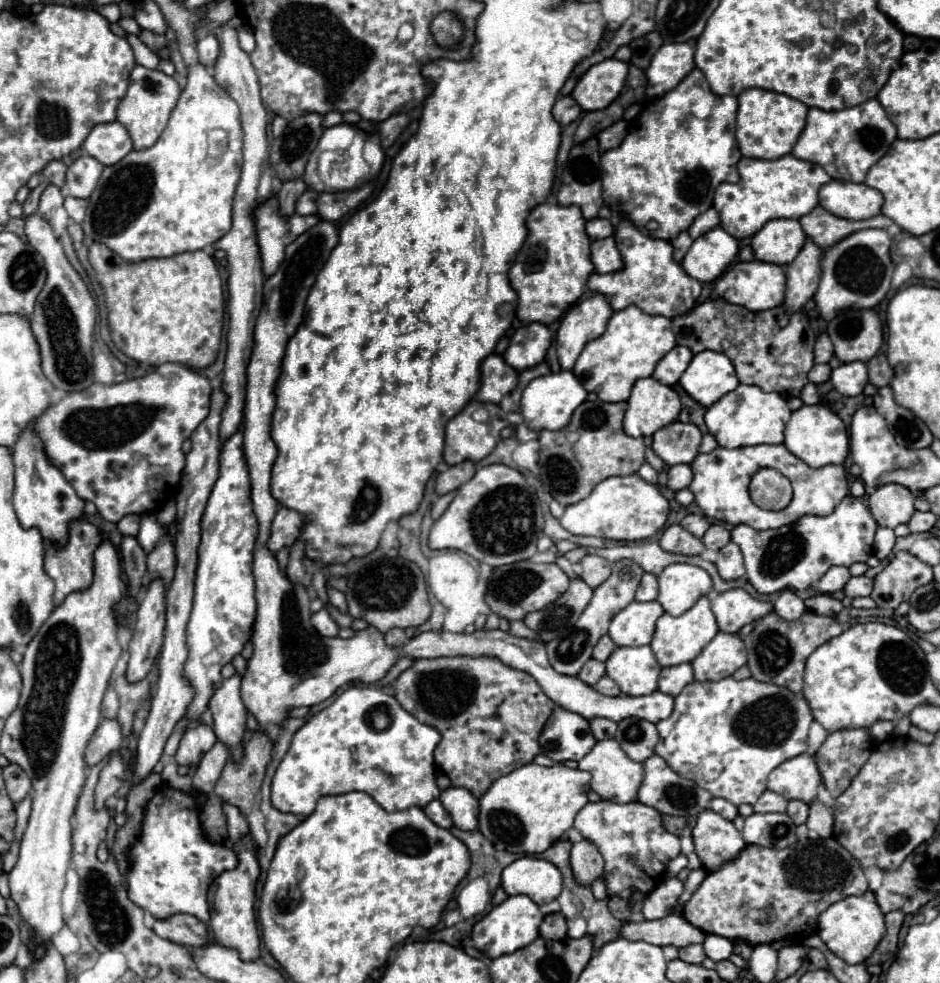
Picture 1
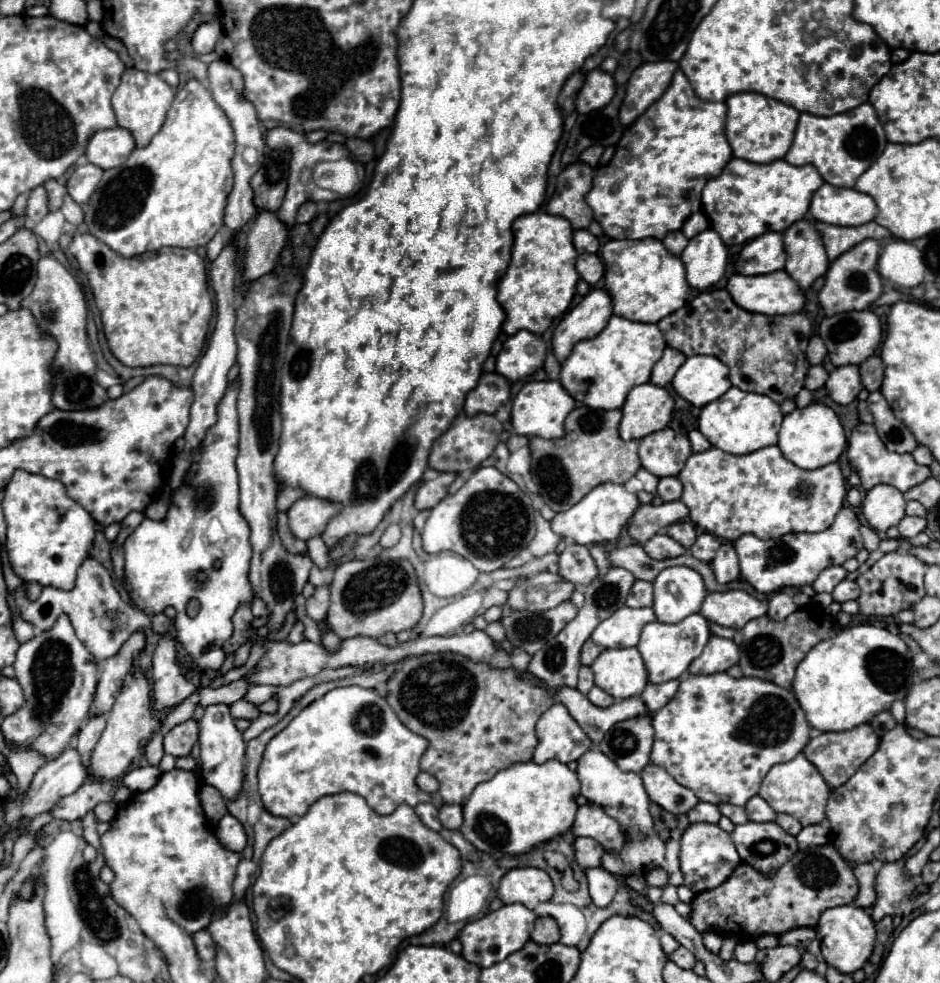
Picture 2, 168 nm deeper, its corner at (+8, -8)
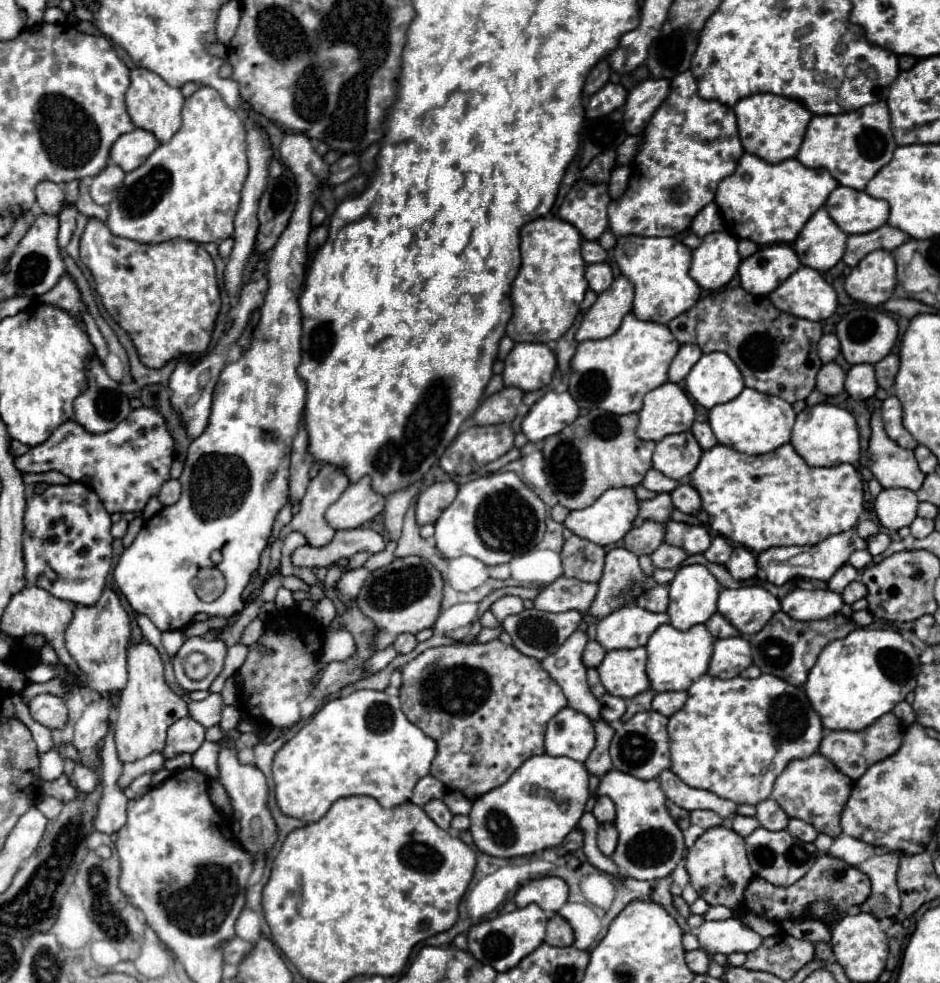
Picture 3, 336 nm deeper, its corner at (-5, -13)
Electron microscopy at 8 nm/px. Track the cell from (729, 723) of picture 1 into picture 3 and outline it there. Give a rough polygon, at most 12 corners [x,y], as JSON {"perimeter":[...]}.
{"perimeter":[[703,674],[669,718],[671,772],[757,806],[821,718],[771,674]]}

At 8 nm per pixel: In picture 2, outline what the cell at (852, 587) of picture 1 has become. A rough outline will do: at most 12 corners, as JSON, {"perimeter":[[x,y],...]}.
{"perimeter":[[844,579],[834,587],[838,603],[856,599],[860,589],[856,581]]}

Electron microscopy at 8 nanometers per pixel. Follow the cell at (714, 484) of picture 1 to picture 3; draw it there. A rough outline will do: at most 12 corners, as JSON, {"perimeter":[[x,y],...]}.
{"perimeter":[[717,444],[687,482],[709,526],[755,554],[817,544],[865,510],[855,466],[791,444]]}

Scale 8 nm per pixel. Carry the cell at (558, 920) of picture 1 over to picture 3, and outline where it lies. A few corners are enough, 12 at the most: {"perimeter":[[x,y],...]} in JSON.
{"perimeter":[[565,918],[547,922],[547,944],[571,946],[573,930]]}

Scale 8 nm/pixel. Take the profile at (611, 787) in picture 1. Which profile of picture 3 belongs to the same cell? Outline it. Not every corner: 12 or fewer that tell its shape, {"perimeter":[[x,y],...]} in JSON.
{"perimeter":[[621,770],[597,796],[617,808],[611,860],[635,880],[667,878],[683,832],[657,780]]}

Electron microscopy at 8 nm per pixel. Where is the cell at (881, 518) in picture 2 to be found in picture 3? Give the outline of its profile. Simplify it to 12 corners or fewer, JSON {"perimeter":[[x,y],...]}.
{"perimeter":[[907,488],[881,490],[873,502],[893,532],[915,520],[919,500]]}

